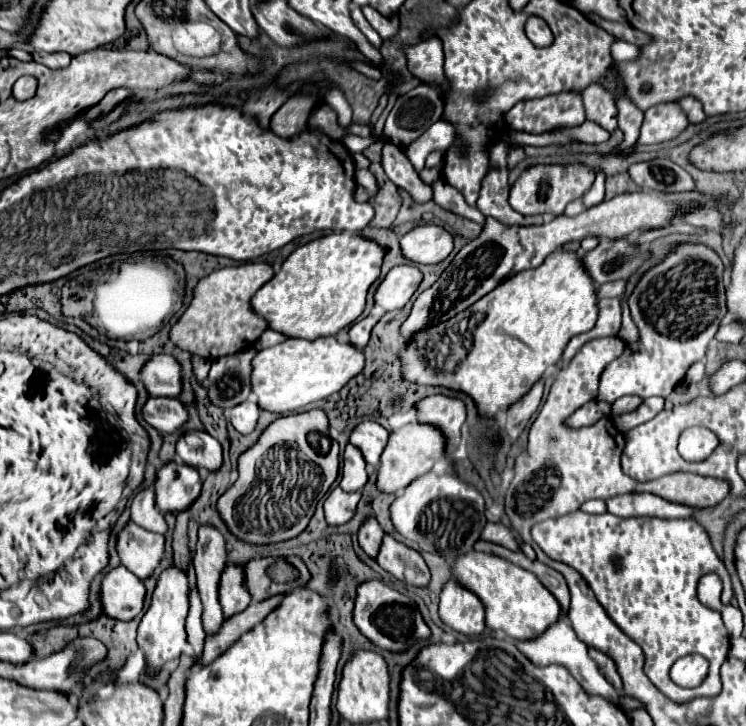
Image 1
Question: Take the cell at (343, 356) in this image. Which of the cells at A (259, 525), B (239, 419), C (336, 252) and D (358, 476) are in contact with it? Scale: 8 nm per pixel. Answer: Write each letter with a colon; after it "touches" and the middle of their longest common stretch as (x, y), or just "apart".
A: touches (295, 412)
B: touches (257, 402)
C: touches (312, 339)
D: apart

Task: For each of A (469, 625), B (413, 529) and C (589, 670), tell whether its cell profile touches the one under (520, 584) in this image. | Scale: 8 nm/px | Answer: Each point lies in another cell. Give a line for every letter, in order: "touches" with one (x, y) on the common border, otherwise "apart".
A: touches (476, 595)
B: touches (464, 554)
C: touches (541, 633)

